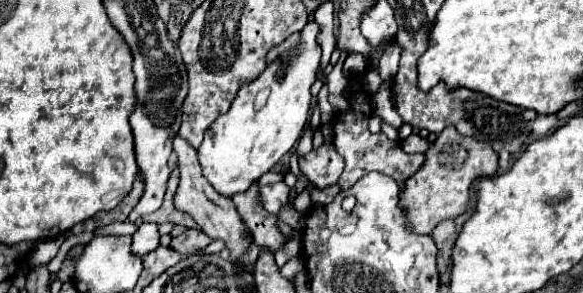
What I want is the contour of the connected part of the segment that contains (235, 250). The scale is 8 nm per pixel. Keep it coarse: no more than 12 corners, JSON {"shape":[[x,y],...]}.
{"shape":[[174,138],[182,168],[174,206],[190,214],[230,260],[246,252],[248,228],[230,198],[202,176],[196,150]]}

